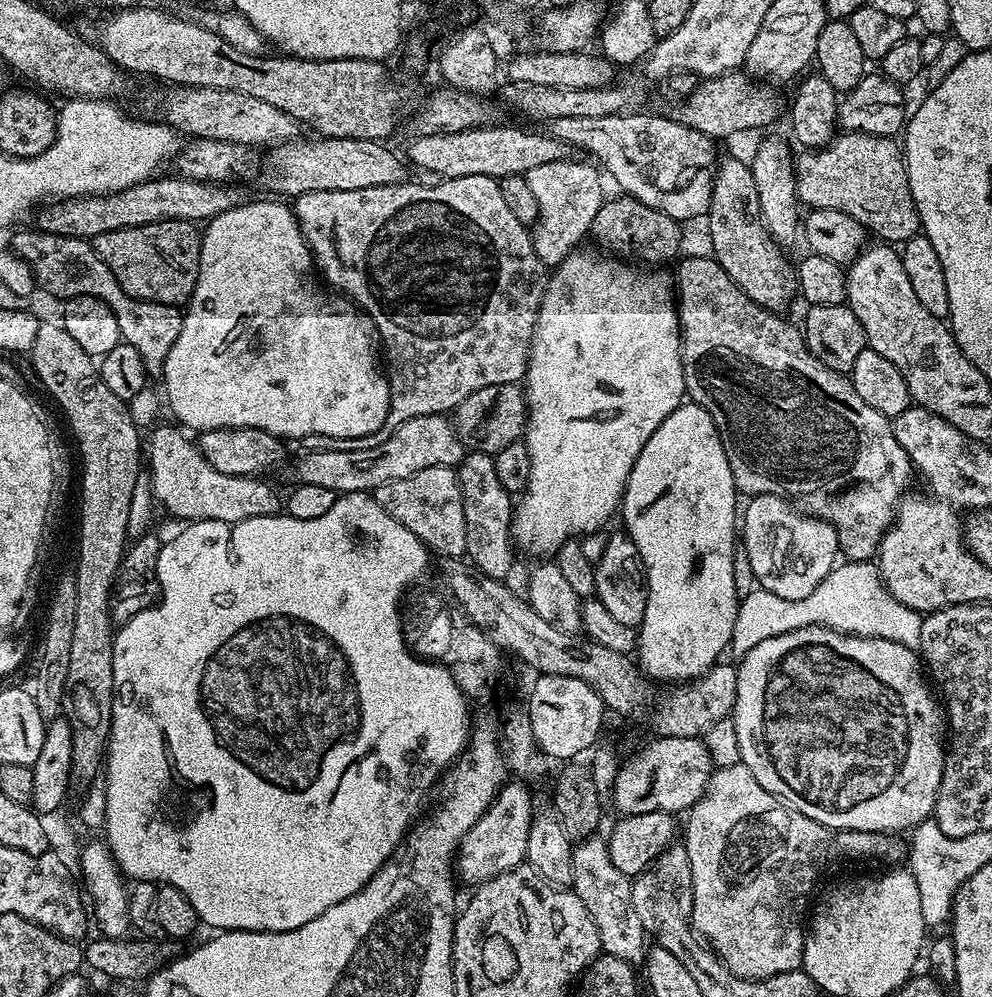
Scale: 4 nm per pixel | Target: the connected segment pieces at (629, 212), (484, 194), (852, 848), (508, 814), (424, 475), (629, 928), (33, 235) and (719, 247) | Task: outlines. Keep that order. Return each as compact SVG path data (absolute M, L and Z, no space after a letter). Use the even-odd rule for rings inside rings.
M620 194L617 197L617 200L612 200L612 198L605 199L604 205L600 207L598 214L594 218L591 235L593 237L596 236L597 242L605 244L609 248L607 251L615 254L617 257L632 258L628 256L637 256L640 260L649 260L652 263L649 265L652 266L659 265L656 264L659 260L673 259L672 261L675 261L681 255L680 243L684 240L684 232L680 229L683 228L681 221L670 218L670 214L666 214L662 210L654 210L650 206L638 202L632 196Z
M467 176L432 182L436 184L412 183L374 186L366 190L318 190L310 194L302 194L294 200L296 221L300 223L300 229L306 238L308 250L312 253L319 275L335 291L355 302L360 311L371 318L380 337L382 352L386 357L386 375L392 397L386 422L366 438L367 443L374 446L382 446L382 442L386 442L386 438L390 438L390 434L398 430L402 422L410 422L410 418L451 413L462 401L470 398L470 394L482 390L482 386L520 384L528 374L528 349L532 346L532 337L536 335L538 314L544 301L546 266L534 250L532 232L522 222L518 222L510 206L506 206L506 198L502 198L500 180L497 177Z
M738 763L734 766L725 768L716 768L712 773L710 782L702 794L698 803L688 809L686 813L688 825L683 825L682 843L686 850L686 858L690 858L690 874L692 875L692 928L696 935L703 938L714 949L717 956L723 960L725 966L731 970L734 975L740 976L743 980L765 980L774 974L786 974L787 972L797 971L802 965L802 954L804 953L804 933L806 931L806 912L804 916L803 908L807 906L808 896L816 888L816 876L820 876L828 868L831 860L896 860L901 859L902 844L900 844L895 835L886 832L850 832L847 830L833 830L814 822L814 818L806 818L798 810L789 808L783 800L779 800L774 794L762 790L750 774L750 770L744 764Z
M505 783L500 793L494 798L492 805L470 826L470 830L462 838L460 851L456 853L455 871L459 879L471 886L479 886L492 880L498 874L521 867L526 860L526 842L530 834L532 817L532 796L528 793L527 783Z
M456 468L418 470L410 478L398 478L378 486L374 493L378 506L390 514L410 534L414 534L433 553L443 558L460 558L466 553L466 510L462 506L460 477Z
M585 838L572 849L571 891L586 906L594 926L598 926L600 947L607 955L629 962L643 961L646 955L646 933L634 911L632 880L610 860L607 843L600 838Z
M39 230L15 232L11 233L11 251L28 263L33 281L39 287L41 284L50 295L57 296L57 301L60 302L72 300L75 296L93 296L106 302L106 306L114 310L114 318L118 318L121 341L138 350L149 377L156 378L163 373L166 354L170 354L170 346L174 346L174 341L178 339L184 321L177 305L135 300L133 296L126 294L126 290L118 286L118 278L114 278L110 266L106 266L106 262L98 258L95 247L87 239L59 236Z
M728 156L719 161L714 169L712 181L712 197L708 207L706 223L708 223L708 240L712 243L711 255L734 278L734 282L743 290L750 299L758 306L768 309L777 314L787 313L788 303L792 300L792 292L797 291L796 270L793 261L784 257L785 249L777 244L764 228L760 221L760 203L758 202L758 186L754 186L751 167L734 157Z

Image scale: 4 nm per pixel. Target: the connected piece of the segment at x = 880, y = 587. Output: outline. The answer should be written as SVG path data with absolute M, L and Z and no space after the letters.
M848 560L837 563L830 574L818 582L818 587L806 594L806 598L778 598L778 594L770 594L761 587L743 597L738 603L738 614L734 618L730 652L736 658L743 658L751 648L758 646L758 642L766 642L766 638L815 624L833 628L835 632L849 632L851 636L886 638L890 642L898 642L916 650L919 649L922 638L923 621L921 613L910 610L910 606L902 606L902 602L898 602L898 598L894 598L885 588L884 581L880 579L880 569L875 563Z

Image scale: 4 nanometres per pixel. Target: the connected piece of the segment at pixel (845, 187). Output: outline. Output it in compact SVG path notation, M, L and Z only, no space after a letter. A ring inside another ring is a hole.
M844 132L827 146L801 151L795 157L794 171L796 199L801 205L842 210L881 241L892 242L896 236L896 208L913 211L904 149L893 137Z

